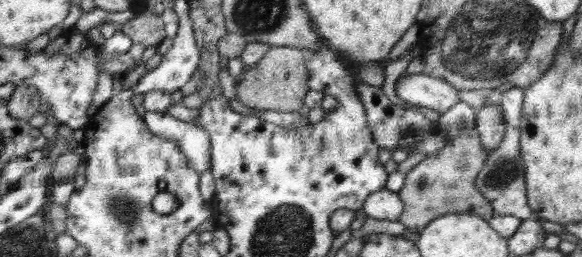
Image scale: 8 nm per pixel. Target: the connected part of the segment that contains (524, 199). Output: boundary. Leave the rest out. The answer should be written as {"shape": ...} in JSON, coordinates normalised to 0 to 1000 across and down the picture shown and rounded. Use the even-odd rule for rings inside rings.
{"shape":[[[888,494],[868,498],[866,549],[856,580],[840,591],[833,626],[835,658],[828,658],[828,751],[842,767],[847,833],[854,840],[885,840],[895,860],[916,844],[916,813],[907,790],[907,728],[902,724],[902,634],[895,619],[895,506]]]}

